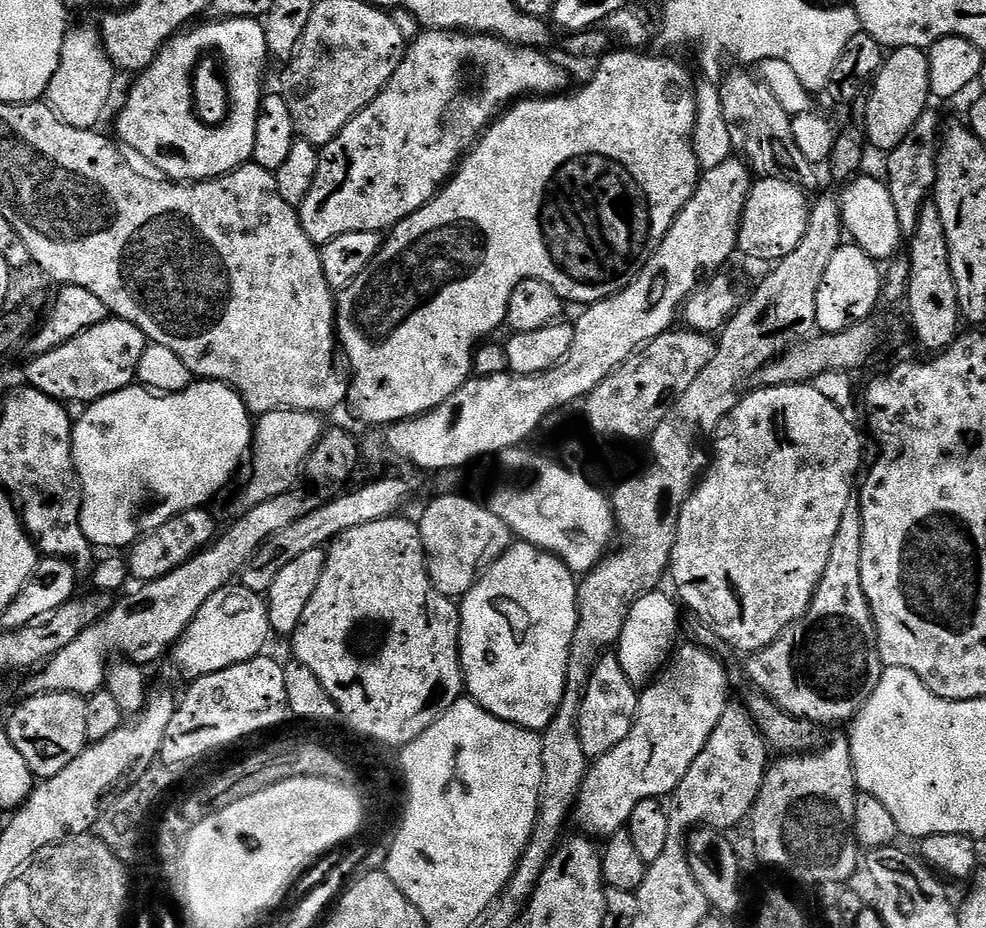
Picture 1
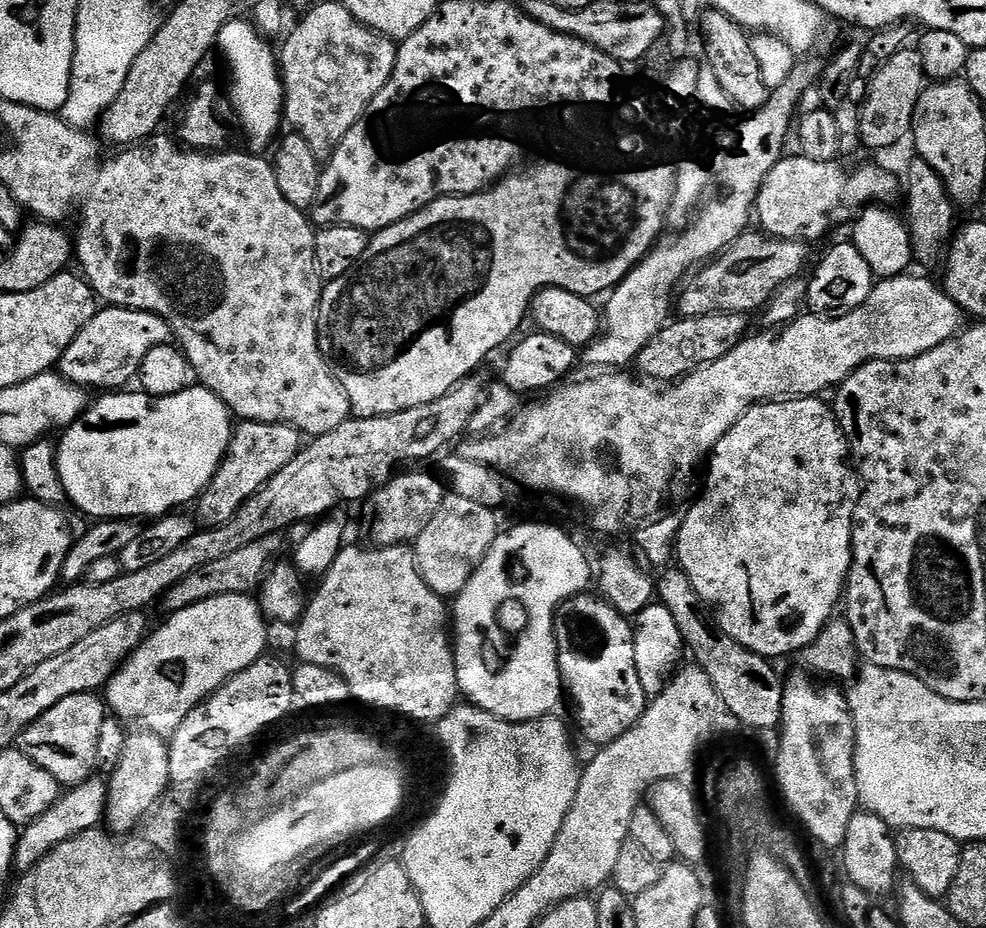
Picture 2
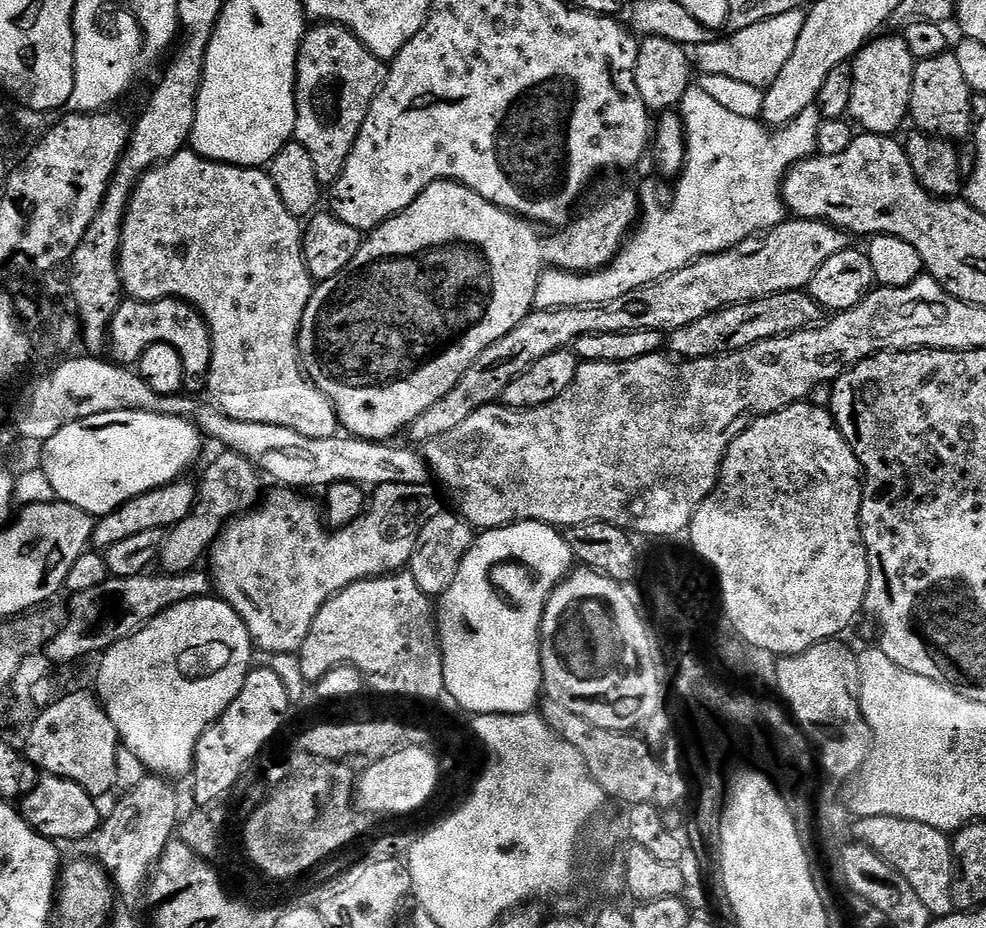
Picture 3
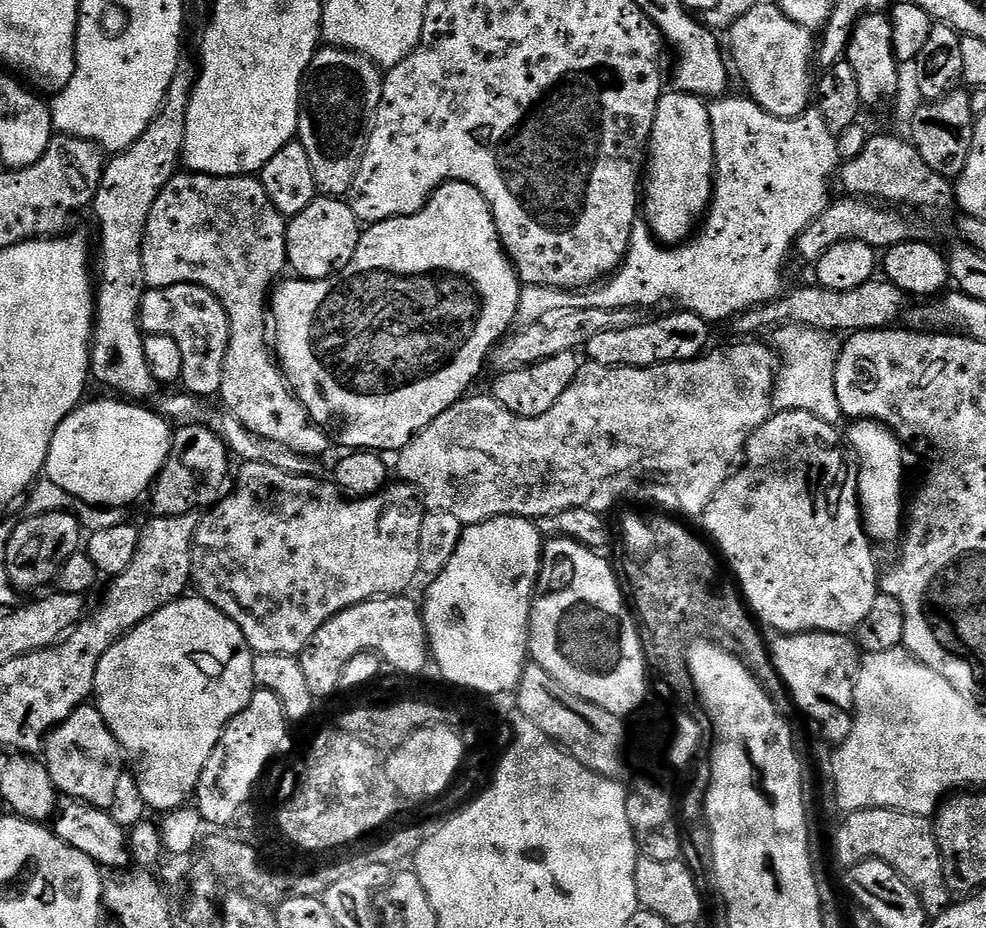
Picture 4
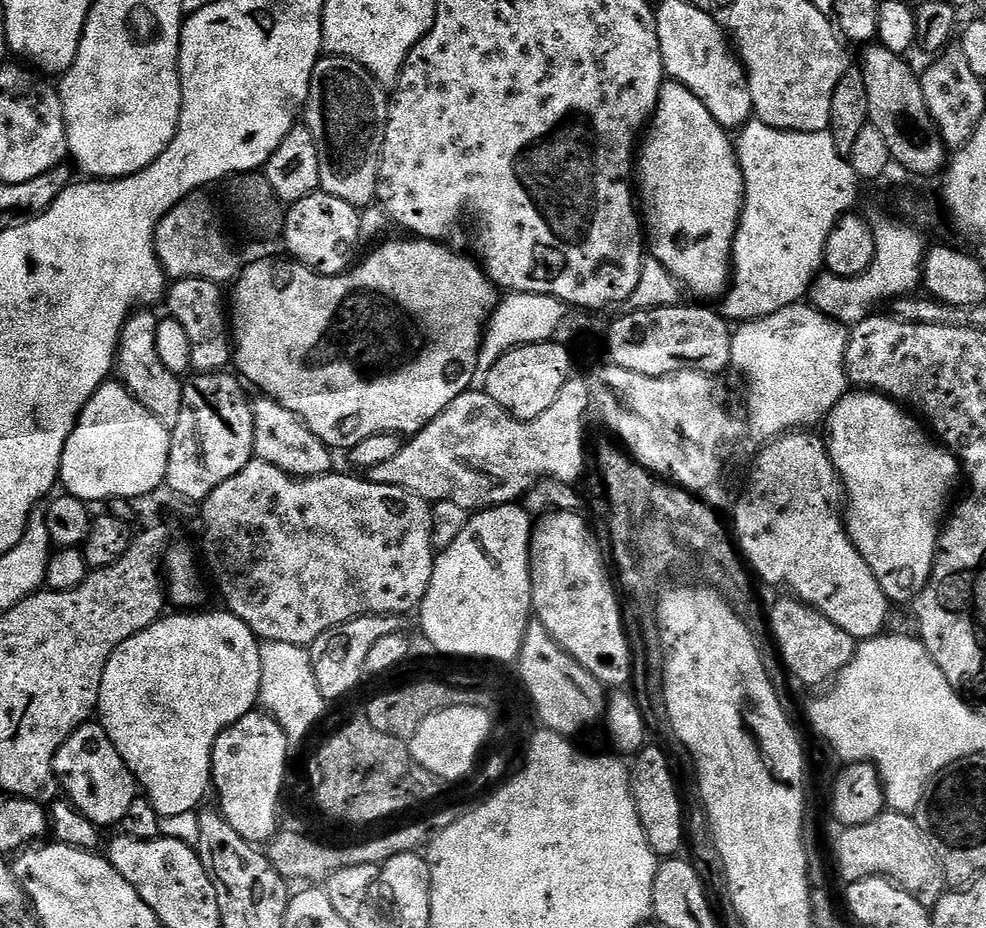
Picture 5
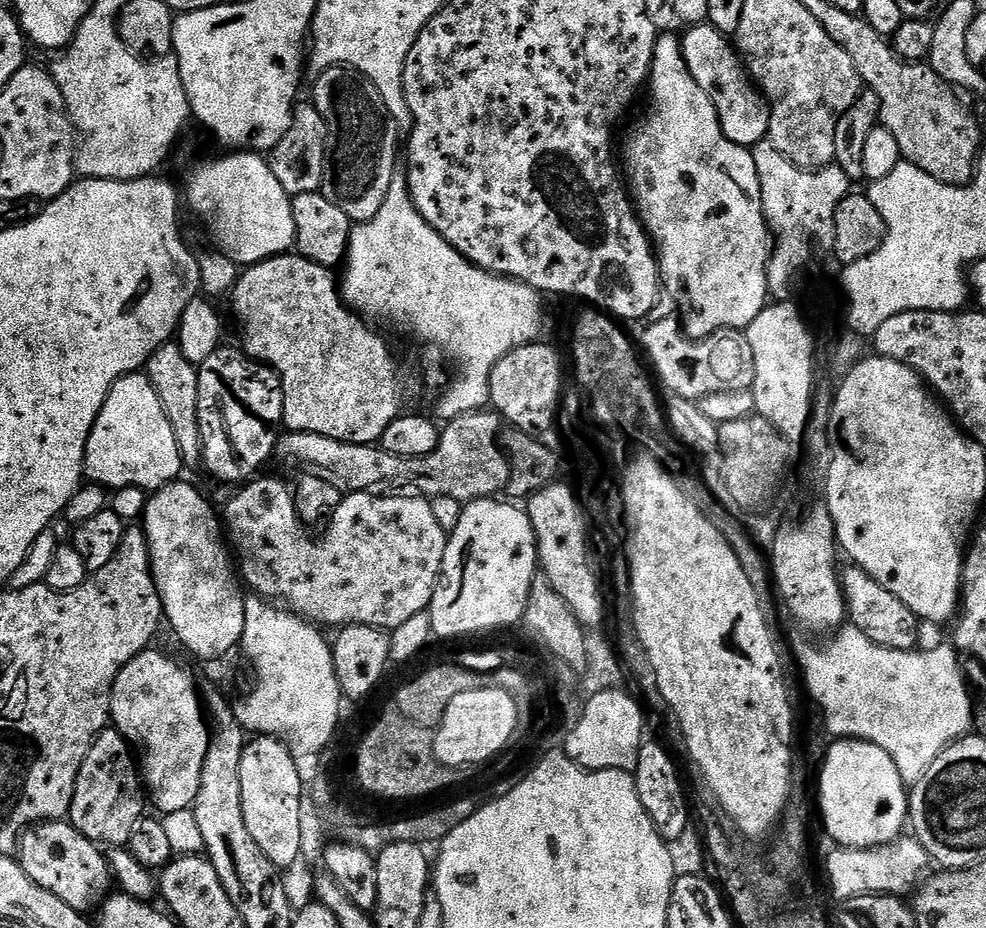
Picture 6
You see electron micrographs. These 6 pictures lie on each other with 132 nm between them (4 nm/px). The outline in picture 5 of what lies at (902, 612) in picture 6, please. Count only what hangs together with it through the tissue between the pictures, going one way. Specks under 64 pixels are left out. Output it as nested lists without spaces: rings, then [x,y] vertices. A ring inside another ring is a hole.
[[[788,431],[759,449],[761,452],[752,464],[748,485],[732,508],[730,528],[747,567],[757,577],[760,575],[776,588],[789,588],[795,599],[817,608],[857,642],[872,640],[887,629],[884,627],[888,624],[890,601],[848,536],[845,517],[841,509],[840,512],[836,509],[836,499],[842,496],[842,481],[828,453],[825,437],[812,432],[815,431]]]

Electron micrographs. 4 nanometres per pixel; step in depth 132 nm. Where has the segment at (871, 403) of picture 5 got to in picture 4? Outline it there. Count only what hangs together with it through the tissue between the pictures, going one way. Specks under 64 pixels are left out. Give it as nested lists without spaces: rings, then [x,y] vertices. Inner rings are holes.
[[[857,420],[847,425],[846,444],[851,455],[860,463],[855,473],[856,493],[860,495],[860,514],[864,517],[864,530],[868,539],[880,544],[895,545],[906,527],[906,492],[904,496],[905,445],[892,433],[892,429],[876,420]]]

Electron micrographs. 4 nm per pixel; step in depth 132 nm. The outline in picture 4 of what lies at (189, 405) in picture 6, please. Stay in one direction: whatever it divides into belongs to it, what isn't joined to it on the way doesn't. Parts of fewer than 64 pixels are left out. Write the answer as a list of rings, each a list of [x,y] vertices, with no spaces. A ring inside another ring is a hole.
[[[181,59],[160,113],[138,142],[105,163],[96,199],[90,205],[91,211],[96,211],[96,224],[100,227],[100,249],[94,252],[94,276],[98,287],[94,292],[96,319],[92,329],[90,376],[95,383],[97,380],[113,388],[116,391],[113,393],[132,402],[147,401],[144,400],[147,396],[155,397],[158,392],[156,379],[154,374],[150,374],[150,364],[146,362],[145,333],[140,326],[140,303],[146,291],[142,246],[150,210],[158,194],[177,175],[182,164],[186,114],[197,75],[197,61]]]

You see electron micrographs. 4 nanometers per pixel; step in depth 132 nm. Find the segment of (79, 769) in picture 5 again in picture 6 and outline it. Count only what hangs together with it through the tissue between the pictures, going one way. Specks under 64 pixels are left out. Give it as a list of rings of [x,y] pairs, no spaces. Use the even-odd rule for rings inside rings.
[[[109,726],[96,735],[82,762],[82,770],[74,786],[70,822],[86,839],[97,845],[124,846],[130,834],[134,834],[134,826],[145,819],[144,804],[146,808],[146,789],[133,749],[121,732]]]

